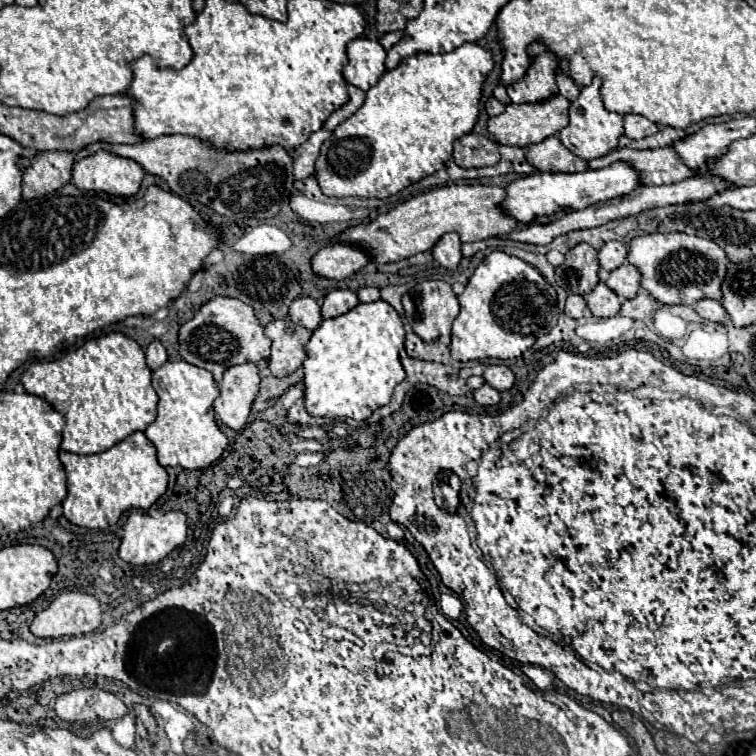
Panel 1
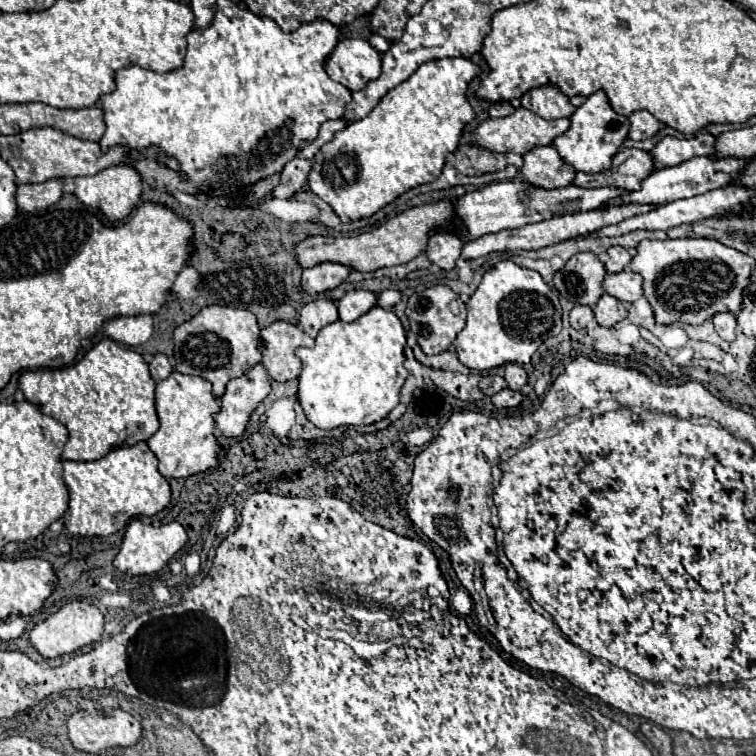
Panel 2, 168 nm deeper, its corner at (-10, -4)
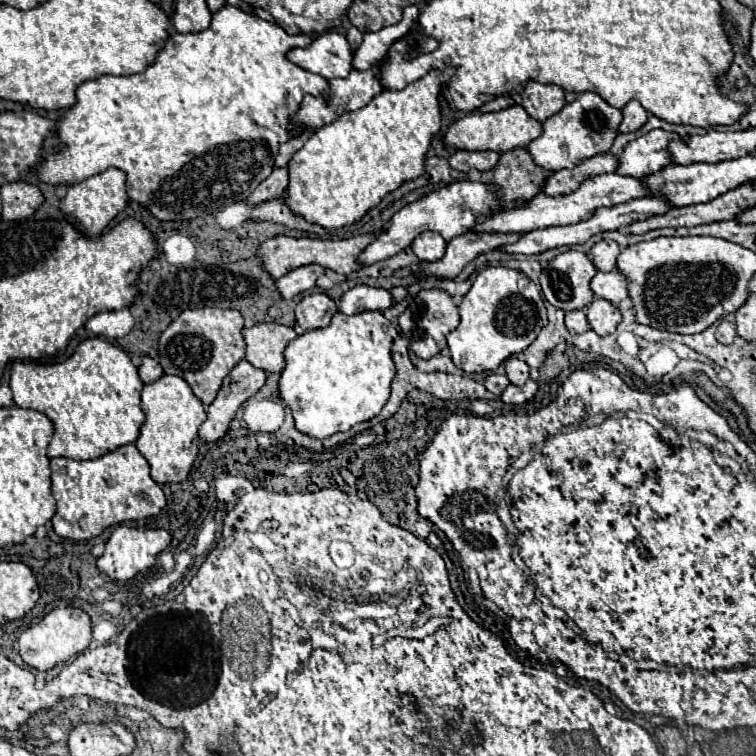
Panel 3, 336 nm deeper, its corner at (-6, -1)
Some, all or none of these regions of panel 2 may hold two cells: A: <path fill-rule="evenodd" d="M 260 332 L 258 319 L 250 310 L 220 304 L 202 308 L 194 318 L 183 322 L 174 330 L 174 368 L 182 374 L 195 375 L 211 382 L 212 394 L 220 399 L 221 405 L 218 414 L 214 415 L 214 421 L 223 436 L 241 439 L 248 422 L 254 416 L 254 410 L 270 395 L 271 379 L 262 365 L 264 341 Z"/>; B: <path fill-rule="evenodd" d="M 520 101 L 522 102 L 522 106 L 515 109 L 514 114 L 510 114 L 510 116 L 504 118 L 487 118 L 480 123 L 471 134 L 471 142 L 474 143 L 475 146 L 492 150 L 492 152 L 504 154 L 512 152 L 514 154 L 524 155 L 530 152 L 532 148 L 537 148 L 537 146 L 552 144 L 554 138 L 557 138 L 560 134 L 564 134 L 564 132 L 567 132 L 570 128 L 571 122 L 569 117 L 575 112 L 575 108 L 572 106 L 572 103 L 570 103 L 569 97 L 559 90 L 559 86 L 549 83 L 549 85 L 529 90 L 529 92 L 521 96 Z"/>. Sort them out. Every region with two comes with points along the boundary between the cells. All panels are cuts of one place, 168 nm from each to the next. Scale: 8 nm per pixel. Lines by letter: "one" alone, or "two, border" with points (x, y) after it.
A: two, border (261, 363), (256, 363), (240, 375), (234, 377), (225, 386), (221, 398)
B: two, border (521, 107), (526, 107), (546, 119), (568, 117)

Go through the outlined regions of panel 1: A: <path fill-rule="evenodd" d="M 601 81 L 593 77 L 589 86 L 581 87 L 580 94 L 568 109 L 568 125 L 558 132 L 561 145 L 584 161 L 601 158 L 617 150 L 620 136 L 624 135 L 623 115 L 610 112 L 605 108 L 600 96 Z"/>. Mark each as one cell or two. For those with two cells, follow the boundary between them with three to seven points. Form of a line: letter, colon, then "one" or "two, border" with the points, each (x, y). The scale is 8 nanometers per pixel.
A: one

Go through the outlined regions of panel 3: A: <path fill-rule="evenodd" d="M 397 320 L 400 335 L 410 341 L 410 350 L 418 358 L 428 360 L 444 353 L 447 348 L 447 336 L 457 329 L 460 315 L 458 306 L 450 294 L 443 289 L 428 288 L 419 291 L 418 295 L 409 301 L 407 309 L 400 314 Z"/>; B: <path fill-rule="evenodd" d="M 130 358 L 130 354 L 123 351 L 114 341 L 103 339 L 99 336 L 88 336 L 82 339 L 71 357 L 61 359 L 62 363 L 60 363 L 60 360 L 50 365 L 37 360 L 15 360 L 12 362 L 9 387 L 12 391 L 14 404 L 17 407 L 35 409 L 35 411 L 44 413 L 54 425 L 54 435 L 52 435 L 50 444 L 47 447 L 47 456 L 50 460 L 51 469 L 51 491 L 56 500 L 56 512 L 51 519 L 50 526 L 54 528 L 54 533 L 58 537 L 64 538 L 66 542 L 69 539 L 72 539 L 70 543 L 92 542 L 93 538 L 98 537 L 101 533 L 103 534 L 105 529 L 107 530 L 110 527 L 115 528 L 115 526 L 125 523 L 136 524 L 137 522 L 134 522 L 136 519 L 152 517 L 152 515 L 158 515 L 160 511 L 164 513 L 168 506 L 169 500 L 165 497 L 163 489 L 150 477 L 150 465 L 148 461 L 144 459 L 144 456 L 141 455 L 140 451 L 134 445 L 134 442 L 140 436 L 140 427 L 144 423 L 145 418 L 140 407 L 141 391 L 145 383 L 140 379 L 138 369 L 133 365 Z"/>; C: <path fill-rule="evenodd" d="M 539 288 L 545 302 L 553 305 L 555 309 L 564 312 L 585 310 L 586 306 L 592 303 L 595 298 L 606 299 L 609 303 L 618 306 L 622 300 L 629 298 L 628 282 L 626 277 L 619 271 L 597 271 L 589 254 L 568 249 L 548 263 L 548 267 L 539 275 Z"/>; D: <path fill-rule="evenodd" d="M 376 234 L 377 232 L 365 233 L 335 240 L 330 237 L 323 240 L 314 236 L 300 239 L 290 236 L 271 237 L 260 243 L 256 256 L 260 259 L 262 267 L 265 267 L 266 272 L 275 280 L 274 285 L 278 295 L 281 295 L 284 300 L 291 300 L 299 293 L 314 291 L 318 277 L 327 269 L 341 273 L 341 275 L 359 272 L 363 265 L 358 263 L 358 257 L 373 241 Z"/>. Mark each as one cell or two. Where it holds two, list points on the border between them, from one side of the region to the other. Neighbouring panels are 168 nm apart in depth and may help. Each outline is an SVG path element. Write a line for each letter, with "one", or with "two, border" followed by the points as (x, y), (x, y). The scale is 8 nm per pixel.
A: one
B: two, border (133, 444), (128, 443), (118, 446), (96, 458), (82, 460), (65, 456), (49, 458)
C: two, border (597, 271), (589, 282), (589, 288), (595, 297)
D: two, border (325, 269), (319, 264), (303, 264), (274, 279)

